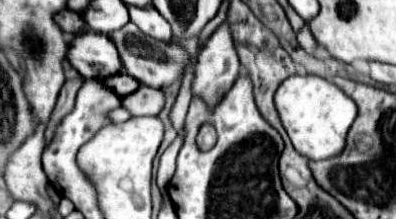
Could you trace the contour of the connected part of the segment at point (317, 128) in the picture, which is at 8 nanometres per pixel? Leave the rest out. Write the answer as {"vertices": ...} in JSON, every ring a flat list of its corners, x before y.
{"vertices":[[294,75,282,81,274,95,274,103,282,125,300,155,308,157,310,161,324,161,344,151,346,135,358,115,358,109,356,103,334,83,314,75]]}

